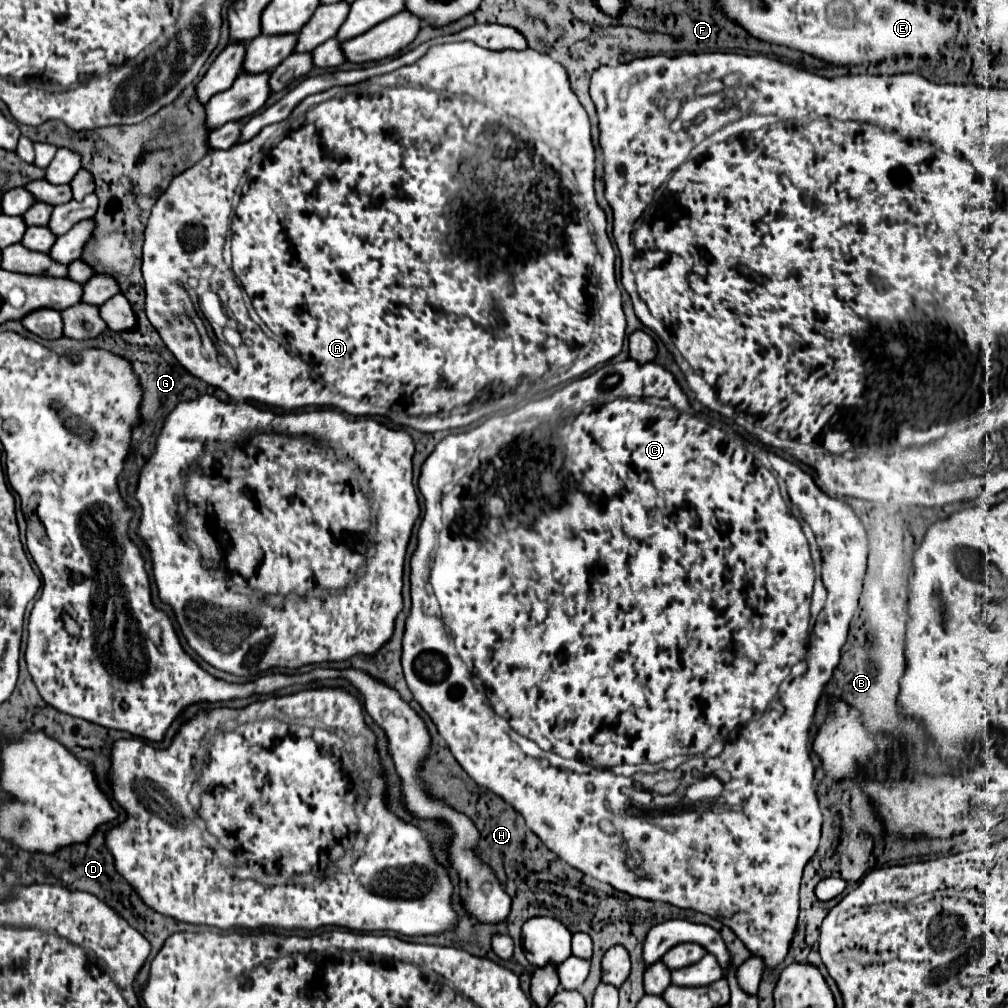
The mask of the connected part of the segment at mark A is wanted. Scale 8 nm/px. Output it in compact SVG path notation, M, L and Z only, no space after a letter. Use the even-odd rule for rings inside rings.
M456 42L456 44L442 44L442 46L432 46L432 48L430 48L430 50L428 50L428 54L426 54L426 56L422 56L422 58L420 58L420 60L418 60L418 62L414 62L414 64L410 64L410 66L404 66L404 68L398 68L398 70L396 70L396 72L390 72L390 74L384 74L384 76L376 76L376 78L370 78L370 80L368 80L368 82L362 82L362 84L356 84L356 86L336 86L336 88L330 88L330 90L326 90L326 92L320 92L320 94L312 94L312 96L308 96L308 98L304 98L304 100L302 100L302 102L300 102L300 104L298 104L298 106L296 106L296 108L294 108L294 110L292 110L292 114L290 114L290 116L288 116L288 118L286 118L286 120L282 120L282 122L278 122L278 124L270 124L270 126L266 126L266 128L264 128L264 130L262 130L262 132L260 132L260 134L258 134L258 136L254 136L254 138L252 138L252 140L250 140L250 142L246 142L246 144L236 144L236 146L232 146L232 148L228 148L228 150L210 150L210 152L208 152L208 156L204 156L204 158L202 158L202 160L200 160L200 162L196 162L196 166L192 166L192 168L188 168L188 170L186 170L186 172L182 172L182 174L180 174L180 176L176 176L176 178L174 178L174 180L172 180L172 184L170 184L170 186L168 186L168 188L166 188L166 192L164 192L164 194L162 194L162 196L160 196L160 198L158 198L158 202L156 202L156 204L154 204L154 208L152 208L152 214L150 214L150 218L148 218L148 234L146 234L146 242L144 242L144 256L142 256L142 274L144 274L144 282L146 282L146 316L148 316L148 320L150 320L150 324L152 324L152 326L154 326L154 328L156 328L156 332L158 332L158 334L160 334L160 338L162 338L162 340L164 340L164 344L166 344L166 346L168 346L168 350L170 350L170 352L172 352L172 354L174 354L174 356L176 356L176 360L178 360L178 362L180 362L180 366L184 366L184 368L186 368L186 370L188 370L188 372L190 372L190 374L194 374L194 376L198 376L198 378L202 378L202 380L204 380L204 382L208 382L208 384L212 384L212 386L216 386L216 388L220 388L220 390L224 390L224 392L226 392L226 394L228 394L228 396L230 396L230 398L232 398L232 400L254 400L254 402L260 402L260 404L266 404L266 406L280 406L280 408L284 408L284 410L298 410L298 408L304 408L304 406L332 406L332 408L340 408L340 410L344 410L344 412L348 412L348 414L354 414L354 416L376 416L376 414L378 414L378 416L388 416L388 418L390 418L390 420L394 420L394 422L396 422L396 424L400 424L400 426L410 426L410 428L414 428L414 430L420 430L420 432L438 432L438 430L450 430L450 428L464 428L464 426L468 426L468 424L472 424L472 422L474 422L474 420L478 420L478 418L480 418L480 416L470 416L470 414L472 414L472 410L470 410L470 412L468 412L468 414L462 414L462 416L438 416L438 414L448 414L448 412L450 412L450 410L454 410L454 408L474 408L474 410L476 410L476 408L480 408L480 404L486 404L486 402L492 402L492 400L496 400L496 396L502 396L502 392L508 392L508 390L516 390L516 388L518 388L518 386L522 386L522 384L534 384L534 382L544 382L544 380L546 380L546 382L548 382L548 380L550 380L550 378L552 378L552 386L554 386L554 384L560 384L560 382L570 382L570 380L574 380L574 378L580 378L580 376L582 376L582 374L584 374L584 372L588 372L588 370L592 370L592 368L594 368L594 366L598 366L598 364L604 364L604 362L608 362L608 360L610 360L610 358L614 358L614 356L616 356L616 354L618 354L618 352L620 352L620 350L622 350L622 340L624 340L624 328L626 328L626 318L624 318L624 312L622 312L622 300L620 300L620 287L619 287L619 285L618 285L618 283L617 283L617 279L616 279L616 276L614 276L614 260L616 260L616 254L614 254L614 248L612 248L612 242L610 242L610 238L608 238L608 234L606 234L606 214L604 214L604 210L602 210L602 208L600 208L600 206L598 206L598 202L596 202L596 198L594 198L594 148L592 148L592 140L590 140L590 120L588 120L588 114L586 114L586 110L584 110L584 108L582 108L582 104L580 104L580 102L578 102L578 98L576 98L576 96L574 96L574 92L572 92L572 88L570 88L570 82L568 82L568 74L566 74L566 70L564 70L564 68L562 68L562 66L560 66L560 64L558 64L558 62L554 62L554 60L552 60L552 58L550 58L550 56L548 56L548 54L540 54L540 52L536 52L536 50L530 50L530 48L526 48L526 50L522 50L522 52L514 52L514 50L504 50L504 52L490 52L490 50L486 50L486 48L480 48L480 46L476 46L476 44L474 44L474 42ZM490 106L496 106L496 108L500 108L500 110L504 110L504 112L506 112L506 114L508 114L508 116L512 116L512 118L516 118L516 120L520 120L520 122L522 122L522 124L524 124L524 126L526 126L526 128L528 128L528 130L531 130L531 135L530 135L530 136L531 136L531 137L533 137L533 138L530 138L530 139L528 139L528 140L530 140L530 141L531 141L531 142L526 142L526 140L522 140L522 138L514 138L514 134L510 134L510 132L512 132L512 130L502 130L502 124L500 124L500 122L496 122L496 112L494 112L494 110L492 110L492 108L490 108ZM548 161L560 161L560 162L561 162L561 166L560 166L560 163L559 163L559 165L555 165L555 168L557 168L557 169L558 169L558 170L554 170L554 168L552 168L552 166L550 166L550 164L548 164L548 163L549 163L549 162L548 162ZM202 266L212 266L212 268L214 268L214 272L216 272L216 273L221 273L221 276L225 276L225 277L226 277L226 278L225 278L225 280L223 280L223 282L222 282L222 283L221 283L221 286L222 286L222 288L223 288L223 289L224 289L224 290L225 290L225 291L227 291L227 293L228 293L228 294L230 294L230 300L228 300L228 302L226 302L226 310L228 310L228 316L230 316L230 318L232 318L232 320L234 320L234 324L236 324L236 328L238 328L238 330L240 330L240 334L242 334L242 340L244 340L244 344L240 344L240 348L236 348L236 352L234 352L234 356L236 356L236 362L230 362L230 360L228 360L228 358L226 358L226 354L222 354L222 352L220 352L220 350L218 350L218 348L214 348L214 344L210 344L210 342L204 342L204 340L206 340L206 336L204 336L204 334L202 334L202 332L198 332L198 328L196 328L196 324L194 324L194 322L192 322L192 316L196 316L196 310L194 310L194 306L192 306L192 300L190 300L190 296L188 296L188 292L186 292L186 290L184 290L184 286L182 286L182 282L186 282L186 280L188 280L188 278L190 278L190 276L194 276L194 274L196 274L196 272L198 272L198 270L202 270Z

